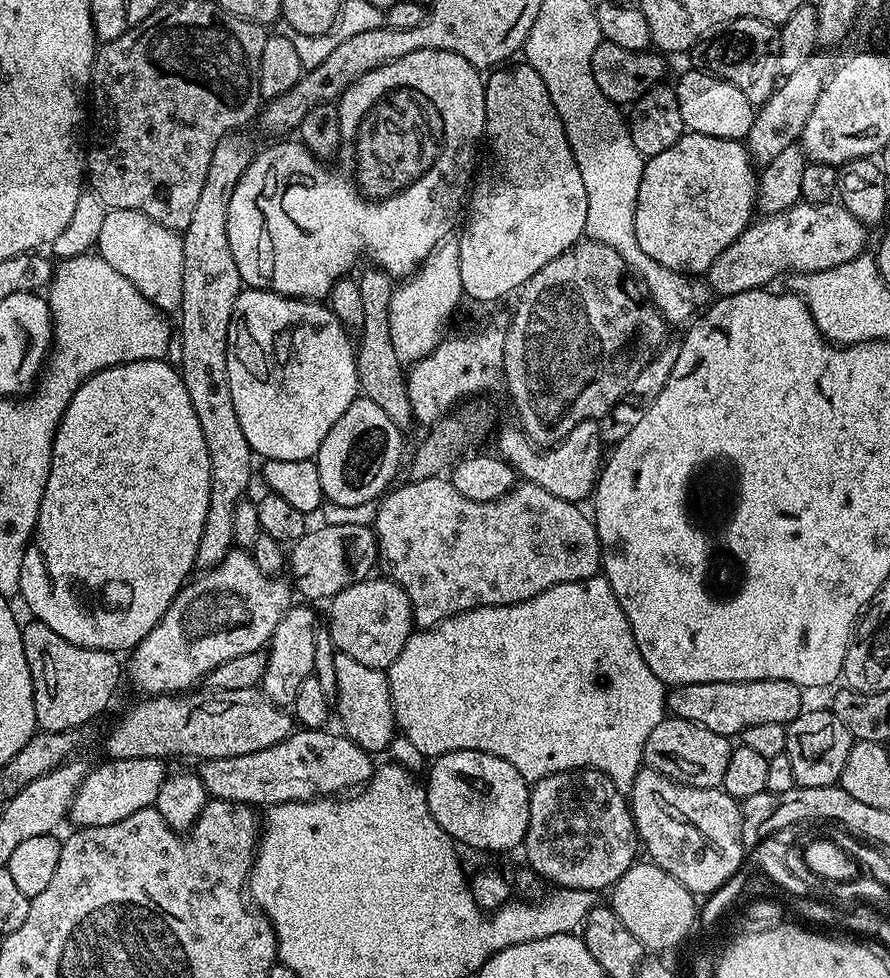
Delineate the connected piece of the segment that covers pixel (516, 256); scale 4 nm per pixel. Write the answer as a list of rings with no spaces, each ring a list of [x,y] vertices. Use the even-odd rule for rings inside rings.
[[[526,62],[519,63],[513,68],[497,67],[491,73],[493,76],[487,77],[484,86],[484,130],[487,139],[492,139],[492,161],[471,185],[470,203],[466,208],[468,225],[458,236],[462,286],[469,301],[500,300],[512,291],[513,295],[527,284],[530,277],[538,274],[546,262],[554,262],[558,254],[579,244],[584,236],[586,185],[582,183],[582,170],[578,170],[578,162],[574,162],[562,118],[558,118],[558,110],[554,102],[550,102],[546,82]]]

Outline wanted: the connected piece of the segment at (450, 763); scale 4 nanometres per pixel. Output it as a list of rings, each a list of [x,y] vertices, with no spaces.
[[[454,750],[435,757],[431,764],[426,779],[430,814],[434,814],[434,822],[438,822],[457,845],[464,847],[465,844],[480,852],[508,852],[523,845],[530,826],[530,784],[518,774],[518,770],[514,770],[514,766],[510,766],[510,762],[478,750]]]

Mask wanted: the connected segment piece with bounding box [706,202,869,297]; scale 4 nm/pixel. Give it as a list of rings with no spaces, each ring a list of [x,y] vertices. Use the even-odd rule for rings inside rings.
[[[801,202],[784,212],[764,216],[749,224],[747,230],[712,263],[706,273],[706,283],[717,297],[733,296],[739,292],[771,285],[768,283],[775,276],[830,270],[834,266],[842,266],[842,262],[850,262],[861,256],[865,251],[864,243],[868,240],[868,232],[869,229],[865,224],[854,218],[854,214],[850,214],[850,210],[846,210],[839,202],[827,204]]]

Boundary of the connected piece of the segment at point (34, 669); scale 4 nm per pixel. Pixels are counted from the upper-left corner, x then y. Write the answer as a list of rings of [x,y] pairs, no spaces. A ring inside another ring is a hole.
[[[35,618],[29,619],[29,624],[25,623],[21,627],[22,634],[22,650],[26,650],[26,662],[30,666],[30,678],[34,686],[34,710],[36,711],[36,723],[45,732],[75,732],[83,729],[83,724],[88,724],[108,703],[112,700],[112,695],[116,692],[116,687],[120,684],[120,676],[122,680],[122,660],[117,653],[107,652],[106,650],[98,650],[97,648],[83,648],[74,642],[70,642],[66,638],[62,638],[62,634],[54,634],[54,630],[50,630],[50,626],[46,626],[42,621]]]

